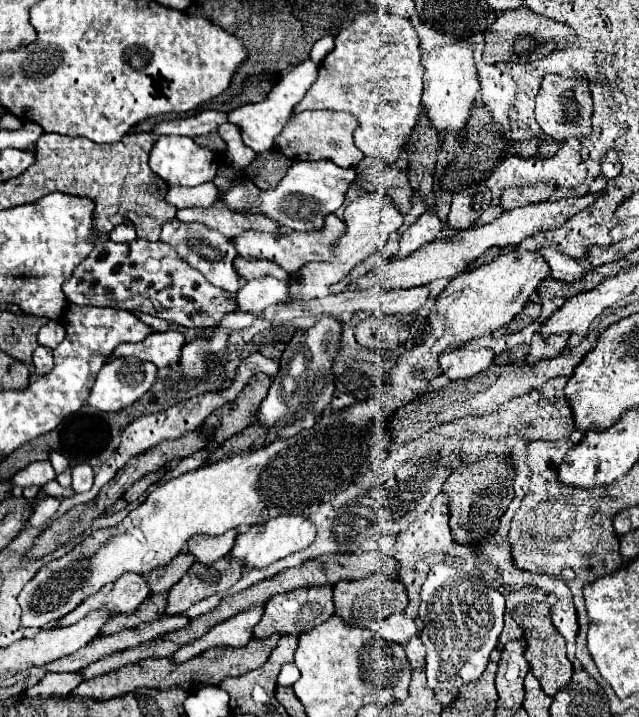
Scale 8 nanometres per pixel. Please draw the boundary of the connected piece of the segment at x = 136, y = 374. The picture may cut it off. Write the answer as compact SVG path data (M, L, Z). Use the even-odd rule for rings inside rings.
M135 357L113 359L101 367L87 403L101 411L119 411L147 393L155 379L157 367L153 363Z

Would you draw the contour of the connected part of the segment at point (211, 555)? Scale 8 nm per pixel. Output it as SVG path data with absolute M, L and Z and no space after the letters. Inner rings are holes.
M229 529L217 537L193 535L193 539L189 539L189 553L193 553L199 563L209 565L231 551L235 537L237 537L237 529Z

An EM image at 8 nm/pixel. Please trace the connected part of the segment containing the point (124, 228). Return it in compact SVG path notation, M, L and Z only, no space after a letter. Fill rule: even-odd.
M117 225L110 233L110 239L119 243L133 241L136 237L135 230L127 225Z

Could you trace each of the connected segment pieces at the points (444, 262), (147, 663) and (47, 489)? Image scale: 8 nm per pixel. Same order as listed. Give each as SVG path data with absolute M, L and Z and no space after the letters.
M583 195L583 197L577 197L577 199L543 201L543 203L525 205L525 207L519 207L519 209L505 211L501 217L497 217L489 225L475 225L475 227L469 227L465 231L457 231L457 235L453 235L447 241L445 239L431 241L431 243L423 245L421 249L413 251L409 257L391 259L383 267L367 273L365 277L361 277L361 279L357 279L349 285L355 285L357 289L371 289L371 287L377 287L377 285L383 285L385 289L409 289L409 287L427 285L435 279L453 279L455 275L463 273L467 269L467 265L473 263L477 257L481 257L489 247L519 245L525 237L535 235L539 229L559 227L559 223L565 223L569 217L573 217L575 213L589 207L589 203L593 203L595 197L597 195Z
M273 633L269 639L253 637L245 647L225 647L225 645L223 647L211 647L211 649L203 651L201 655L185 661L185 663L173 663L171 657L143 659L139 663L131 663L131 665L119 667L117 671L111 671L111 673L105 673L105 675L83 681L77 689L73 689L73 695L95 697L95 699L111 699L113 695L133 691L135 687L141 687L141 685L143 687L157 687L157 689L181 685L181 687L185 687L185 691L193 693L193 691L199 691L199 687L205 687L205 685L219 685L221 679L225 679L225 677L239 677L245 671L259 669L269 659L269 655L275 649L279 639L281 639L281 635Z
M56 479L43 485L39 491L41 493L45 493L48 496L51 494L51 497L56 498L71 497L75 494L75 491L73 490L72 487L64 488L57 482Z

